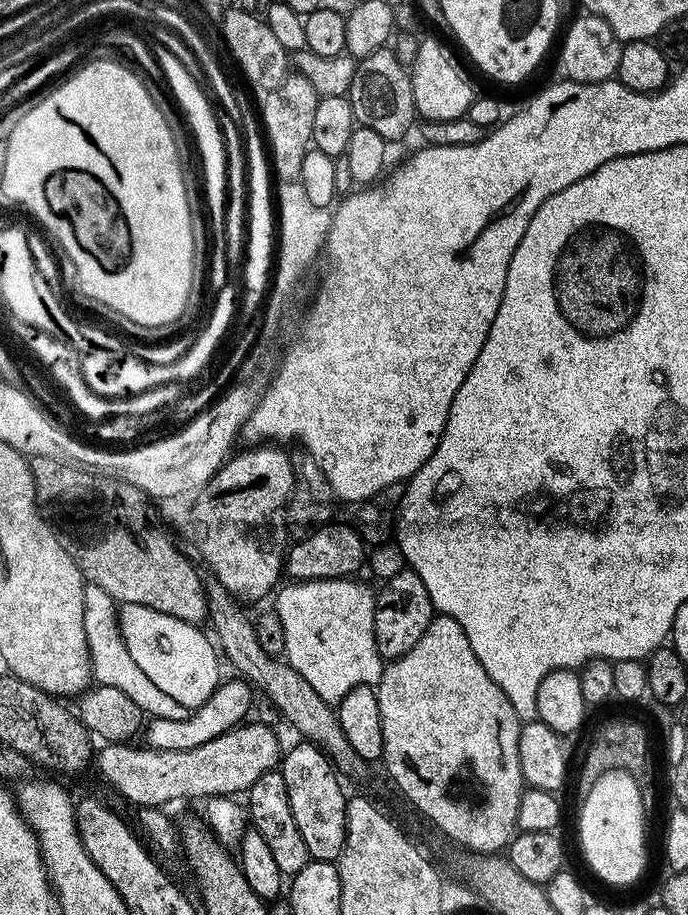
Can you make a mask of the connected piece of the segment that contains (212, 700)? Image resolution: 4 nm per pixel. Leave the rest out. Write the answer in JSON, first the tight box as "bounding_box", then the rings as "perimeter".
{"bounding_box":[142,678,254,750],"perimeter":[[[242,678],[231,679],[225,679],[218,684],[214,694],[202,706],[193,709],[186,719],[151,717],[145,723],[142,734],[145,745],[154,749],[166,750],[194,749],[216,737],[220,737],[222,733],[228,732],[245,721],[247,719],[246,714],[252,706],[252,692],[254,693],[254,690],[250,683]]]}

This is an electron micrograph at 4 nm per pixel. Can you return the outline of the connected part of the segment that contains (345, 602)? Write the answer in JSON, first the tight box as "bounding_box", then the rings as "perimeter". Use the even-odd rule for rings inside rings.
{"bounding_box":[274,578,386,704],"perimeter":[[[356,578],[297,580],[285,583],[275,593],[277,596],[274,611],[284,630],[285,661],[310,683],[323,701],[331,704],[338,704],[343,697],[348,696],[360,685],[371,687],[379,684],[384,673],[386,662],[377,650],[377,640],[374,638],[376,592],[364,584],[359,584],[358,581]]]}

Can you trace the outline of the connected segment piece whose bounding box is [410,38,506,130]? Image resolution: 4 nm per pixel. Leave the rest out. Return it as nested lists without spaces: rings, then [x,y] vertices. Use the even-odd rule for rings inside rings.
[[[421,39],[410,71],[416,110],[425,121],[466,117],[474,122],[476,129],[491,130],[505,119],[506,111],[504,112],[503,106],[492,96],[480,96],[472,104],[472,84],[464,77],[463,70],[452,61],[452,56],[444,49],[442,41]]]

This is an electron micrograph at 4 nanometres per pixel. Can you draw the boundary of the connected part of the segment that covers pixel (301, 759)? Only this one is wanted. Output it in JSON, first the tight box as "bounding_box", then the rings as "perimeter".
{"bounding_box":[280,742,349,861],"perimeter":[[[299,742],[282,756],[280,771],[286,778],[286,794],[290,794],[290,810],[294,810],[294,822],[298,822],[298,834],[306,842],[306,850],[313,860],[339,861],[346,842],[346,806],[349,797],[344,796],[341,777],[331,760],[311,742]]]}

